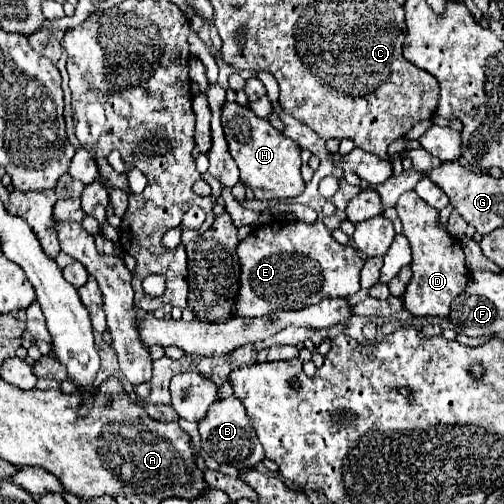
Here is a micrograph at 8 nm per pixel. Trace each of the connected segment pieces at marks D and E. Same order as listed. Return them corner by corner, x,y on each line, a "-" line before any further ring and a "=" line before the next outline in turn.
408,191
400,195
396,203
398,217
404,225
404,235
410,241
412,247
412,279
404,293
404,307
416,317
424,315
436,315
436,317
448,317
450,315
450,303
454,297
458,297
466,283
468,283
468,269
464,263
464,251
456,237
452,237
440,223
440,211
434,207
428,207
424,199
420,199
414,191
=
276,219
256,227
236,249
242,265
242,287
234,315
262,317
280,309
304,309
326,297
350,297
360,289
364,261
352,245
338,243
318,219
314,225

